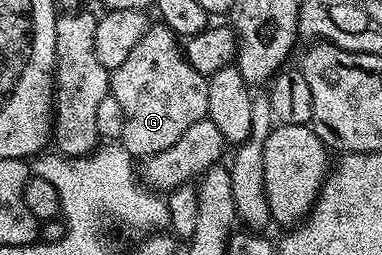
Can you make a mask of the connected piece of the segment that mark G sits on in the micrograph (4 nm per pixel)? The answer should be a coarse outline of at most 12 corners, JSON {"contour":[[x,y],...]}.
{"contour":[[149,26],[111,72],[140,161],[208,114],[206,76]]}

